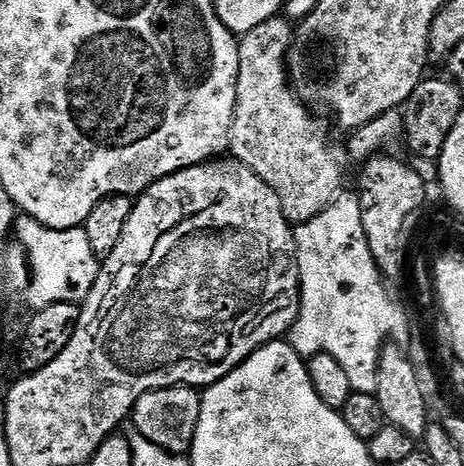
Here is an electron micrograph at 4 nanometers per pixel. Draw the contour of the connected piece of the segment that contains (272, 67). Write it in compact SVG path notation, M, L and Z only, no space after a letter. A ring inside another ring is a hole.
M277 16L266 20L266 24L258 24L258 28L254 28L250 33L243 35L239 39L240 44L240 67L238 68L238 92L236 93L236 107L234 108L234 116L232 117L232 127L228 133L228 150L231 157L237 158L242 164L246 164L246 168L250 168L258 175L266 184L270 184L270 188L274 188L274 196L278 196L278 200L282 204L282 212L289 220L289 223L299 224L314 220L314 216L318 216L318 212L322 212L330 203L336 199L337 194L341 193L344 182L344 162L346 163L346 154L343 149L340 150L332 143L332 138L328 135L328 130L324 127L325 119L317 116L313 111L309 110L299 98L296 97L289 81L288 71L286 69L286 59L288 50L292 46L292 35L294 26L287 17Z

